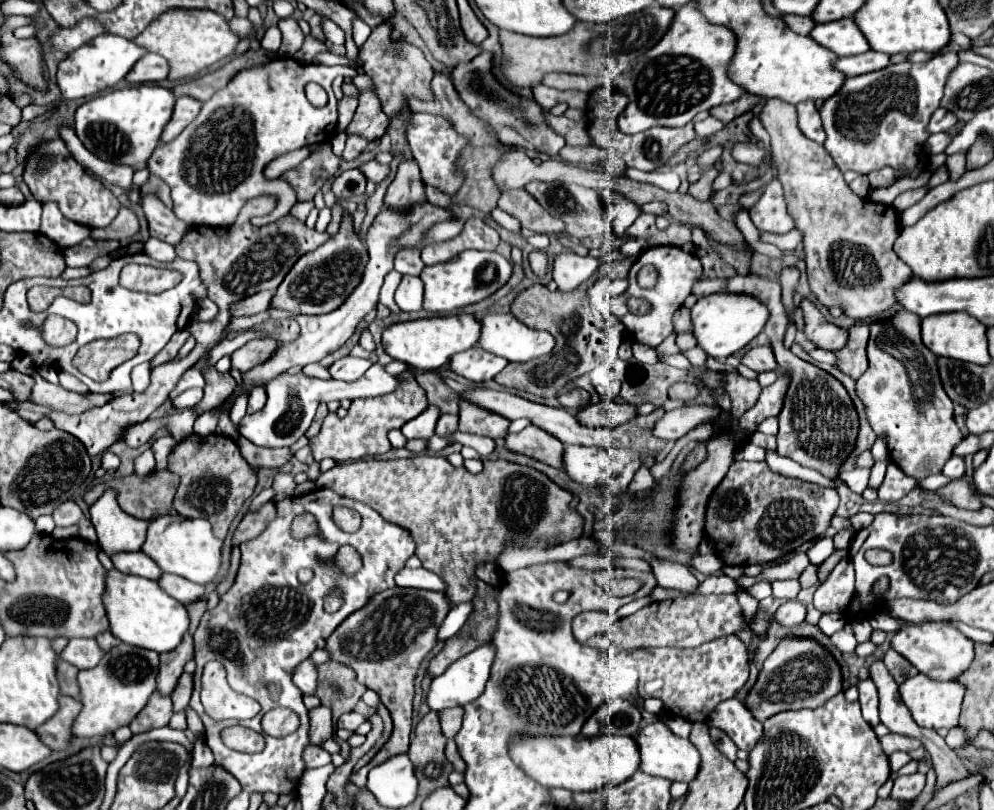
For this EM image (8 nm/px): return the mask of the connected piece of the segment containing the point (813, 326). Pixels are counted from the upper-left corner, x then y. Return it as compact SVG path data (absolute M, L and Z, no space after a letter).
M801 300L801 306L803 310L803 320L805 320L805 326L803 326L803 334L819 348L825 348L825 350L835 350L835 348L843 348L843 344L847 342L847 332L845 328L839 328L835 326L833 322L827 322L825 316L815 308L813 302L809 300Z

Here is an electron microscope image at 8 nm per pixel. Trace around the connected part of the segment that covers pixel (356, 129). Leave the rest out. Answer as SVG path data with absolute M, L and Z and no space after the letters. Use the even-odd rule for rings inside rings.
M357 74L353 84L359 90L359 106L347 128L347 134L361 134L365 138L381 138L389 126L387 114L381 110L381 102L375 94L375 84L371 76Z

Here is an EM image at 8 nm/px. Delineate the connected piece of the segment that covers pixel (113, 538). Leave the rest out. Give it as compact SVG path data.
M113 488L101 494L101 498L89 508L89 514L99 544L107 556L117 552L137 552L141 548L149 520L129 518L129 514L119 508L117 492Z

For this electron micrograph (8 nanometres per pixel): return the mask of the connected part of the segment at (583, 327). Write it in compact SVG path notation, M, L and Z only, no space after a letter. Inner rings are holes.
M589 282L577 286L571 292L559 292L559 290L551 292L543 284L533 284L531 288L517 294L517 298L511 304L511 314L533 330L551 332L557 340L557 346L547 356L541 356L529 362L509 362L507 368L503 368L499 376L495 376L495 382L509 388L525 390L543 398L553 398L569 382L593 370L593 340L605 340L605 336L621 336L619 334L621 330L593 316L589 300L587 300L587 288L589 288Z

